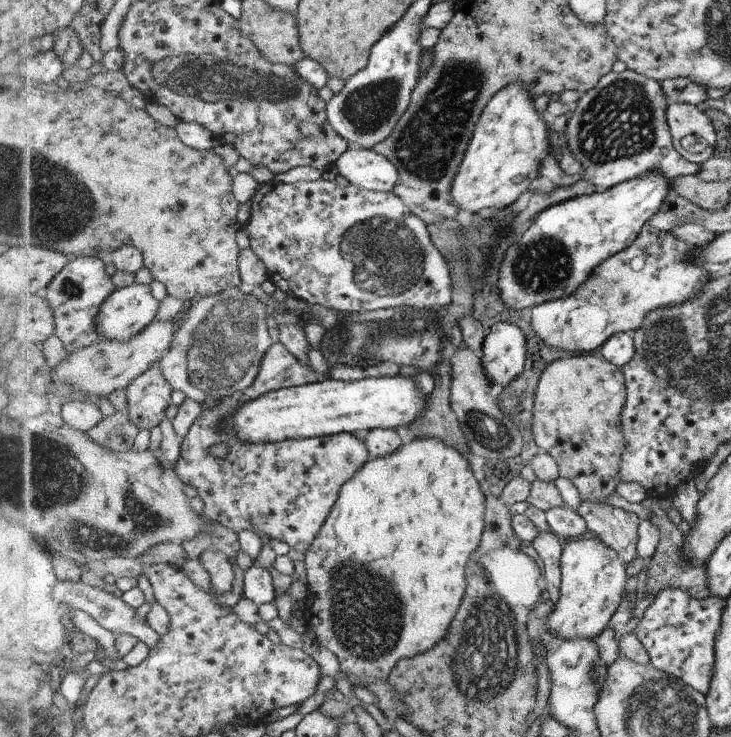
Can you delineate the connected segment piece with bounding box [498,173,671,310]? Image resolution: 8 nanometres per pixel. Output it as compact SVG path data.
M657 173L636 177L608 190L581 195L550 206L538 213L528 229L516 240L517 250L506 246L504 261L499 269L498 288L500 296L510 308L532 308L537 304L563 299L577 288L611 256L628 248L641 232L649 219L658 212L670 192L670 182Z

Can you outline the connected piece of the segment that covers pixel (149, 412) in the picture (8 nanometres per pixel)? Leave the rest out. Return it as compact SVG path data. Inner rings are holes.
M161 362L154 363L127 388L130 416L142 430L160 427L172 404L175 388L166 378Z

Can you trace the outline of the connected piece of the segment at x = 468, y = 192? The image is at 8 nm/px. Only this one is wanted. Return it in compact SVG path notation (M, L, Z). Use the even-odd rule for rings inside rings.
M512 83L498 91L483 108L481 118L476 123L474 144L469 144L465 152L466 160L462 159L462 172L458 173L458 184L454 184L454 204L464 210L476 214L490 214L495 210L502 210L518 200L536 178L536 170L540 160L550 154L548 128L534 108L534 98L528 86L522 83Z

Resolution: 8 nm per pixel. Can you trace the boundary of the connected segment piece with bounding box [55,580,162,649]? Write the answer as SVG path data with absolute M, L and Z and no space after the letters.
M84 580L79 582L60 581L55 589L55 594L63 607L67 606L72 610L82 609L86 611L97 620L102 627L112 631L116 637L123 634L133 634L141 641L146 642L152 649L156 648L159 645L158 643L161 642L162 635L150 628L146 622L146 618L140 618L133 606L130 606L130 604L114 593L108 592L106 588L102 589L90 585Z

